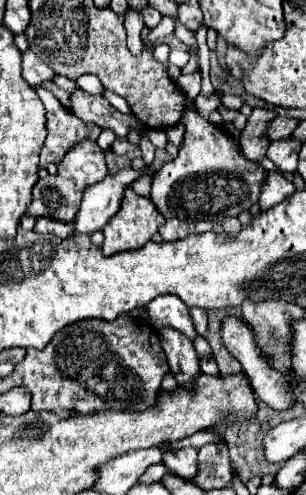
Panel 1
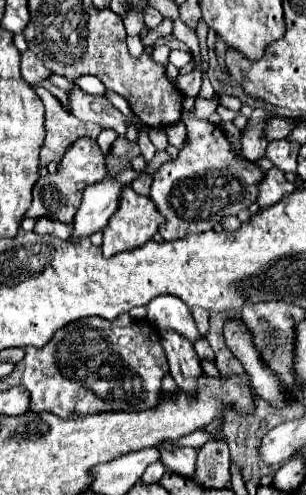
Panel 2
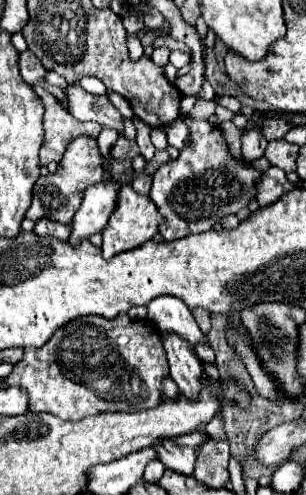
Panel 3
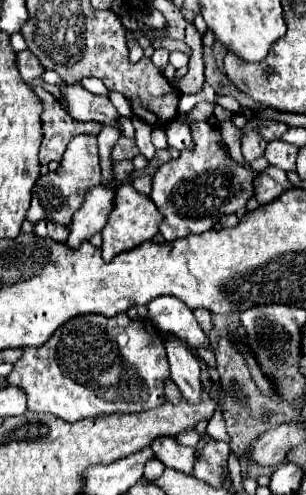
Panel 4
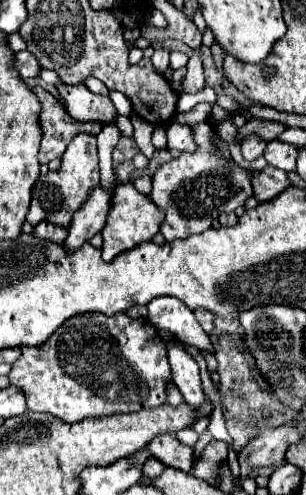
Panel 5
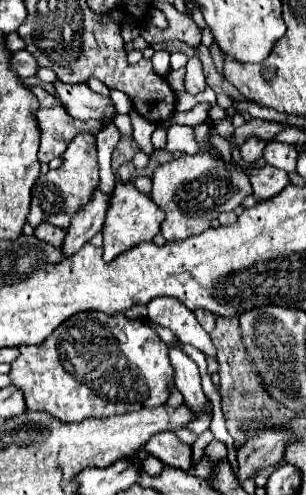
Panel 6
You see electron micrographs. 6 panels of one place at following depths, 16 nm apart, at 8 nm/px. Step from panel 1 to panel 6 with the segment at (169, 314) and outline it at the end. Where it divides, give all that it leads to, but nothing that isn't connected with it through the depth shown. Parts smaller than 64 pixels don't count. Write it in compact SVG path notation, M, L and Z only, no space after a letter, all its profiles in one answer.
M156 298L148 304L148 318L160 326L170 328L180 342L196 346L204 356L216 358L216 346L210 340L210 334L198 324L192 310L184 308L178 300L172 298Z

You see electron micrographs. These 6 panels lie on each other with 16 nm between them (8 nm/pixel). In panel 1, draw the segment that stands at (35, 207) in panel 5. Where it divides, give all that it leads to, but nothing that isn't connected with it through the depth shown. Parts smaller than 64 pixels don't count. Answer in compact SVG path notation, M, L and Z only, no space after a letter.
M80 140L72 150L66 152L62 158L58 172L52 176L48 174L46 178L40 178L34 186L34 200L28 208L28 216L32 218L54 218L60 222L72 222L76 216L76 208L80 208L82 192L86 186L100 182L108 174L106 162L104 162L104 152L94 140Z

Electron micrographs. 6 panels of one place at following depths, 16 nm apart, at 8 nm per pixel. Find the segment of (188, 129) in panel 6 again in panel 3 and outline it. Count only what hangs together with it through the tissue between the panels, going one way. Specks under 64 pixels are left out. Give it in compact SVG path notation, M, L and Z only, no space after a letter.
M174 120L170 126L166 126L166 136L168 136L168 144L178 150L190 146L190 130L182 120Z

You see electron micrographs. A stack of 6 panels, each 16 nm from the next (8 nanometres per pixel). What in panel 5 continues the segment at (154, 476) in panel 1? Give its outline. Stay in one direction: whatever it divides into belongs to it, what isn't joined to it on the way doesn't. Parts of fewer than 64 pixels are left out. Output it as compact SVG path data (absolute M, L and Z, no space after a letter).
M152 456L152 458L146 460L146 464L144 464L142 470L144 470L144 474L148 474L150 478L152 478L152 476L160 476L160 472L164 470L164 464L160 464L160 460Z

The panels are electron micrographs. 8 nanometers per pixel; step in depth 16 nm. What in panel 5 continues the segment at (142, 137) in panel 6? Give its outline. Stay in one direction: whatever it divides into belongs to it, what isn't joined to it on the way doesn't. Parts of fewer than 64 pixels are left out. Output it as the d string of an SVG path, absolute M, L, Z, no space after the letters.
M132 112L130 118L132 118L132 126L134 126L134 140L136 140L138 148L140 148L140 152L144 152L148 158L152 158L156 148L150 142L150 134L156 128L156 124L148 124L148 120L140 118L136 112Z

